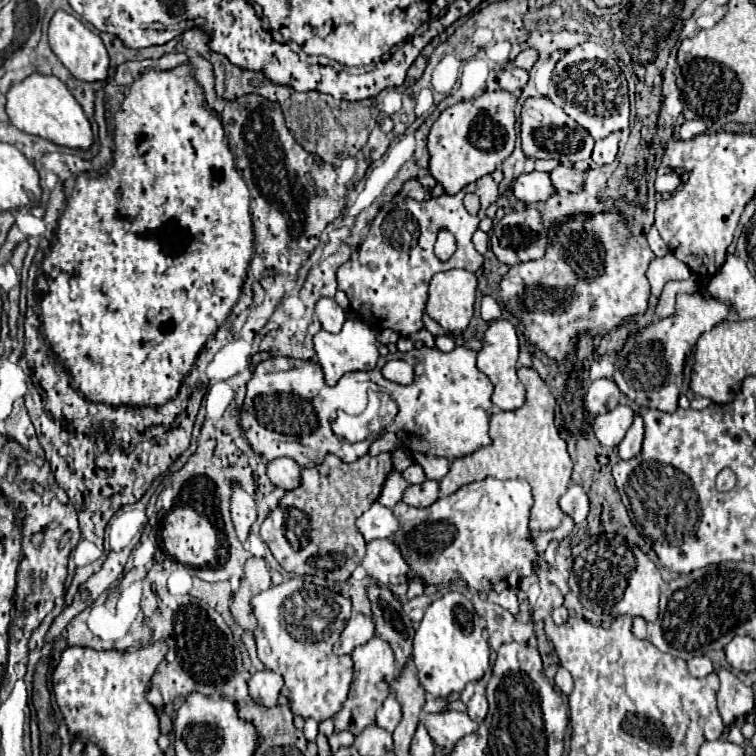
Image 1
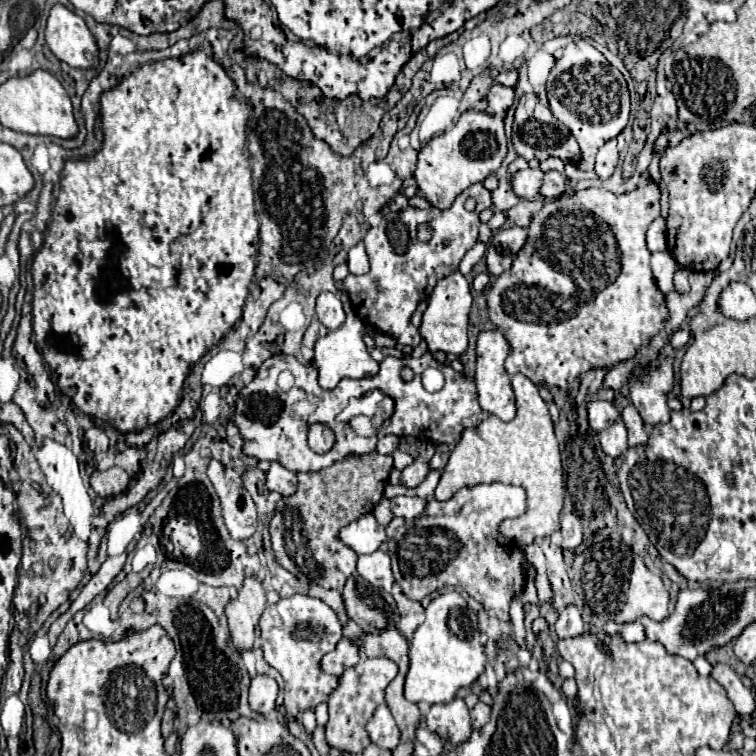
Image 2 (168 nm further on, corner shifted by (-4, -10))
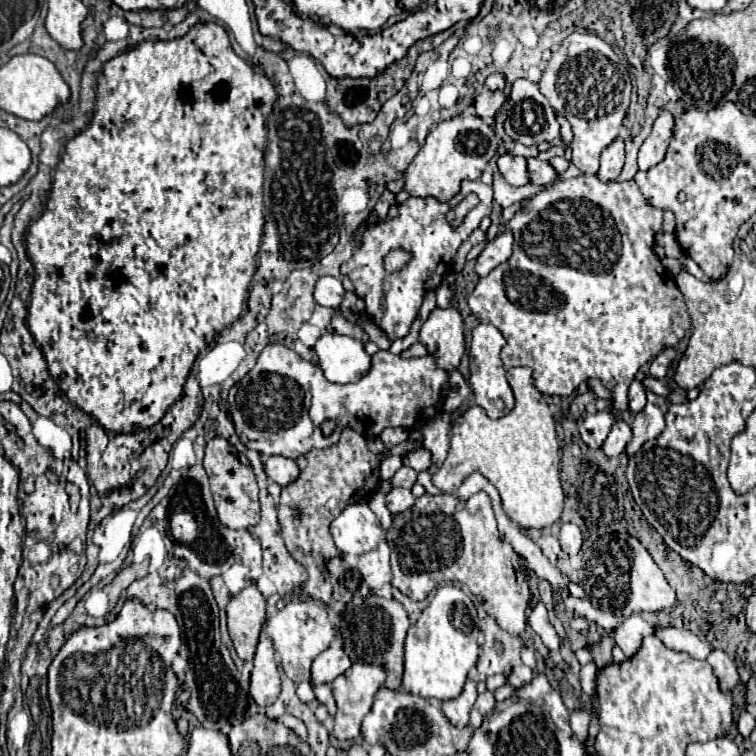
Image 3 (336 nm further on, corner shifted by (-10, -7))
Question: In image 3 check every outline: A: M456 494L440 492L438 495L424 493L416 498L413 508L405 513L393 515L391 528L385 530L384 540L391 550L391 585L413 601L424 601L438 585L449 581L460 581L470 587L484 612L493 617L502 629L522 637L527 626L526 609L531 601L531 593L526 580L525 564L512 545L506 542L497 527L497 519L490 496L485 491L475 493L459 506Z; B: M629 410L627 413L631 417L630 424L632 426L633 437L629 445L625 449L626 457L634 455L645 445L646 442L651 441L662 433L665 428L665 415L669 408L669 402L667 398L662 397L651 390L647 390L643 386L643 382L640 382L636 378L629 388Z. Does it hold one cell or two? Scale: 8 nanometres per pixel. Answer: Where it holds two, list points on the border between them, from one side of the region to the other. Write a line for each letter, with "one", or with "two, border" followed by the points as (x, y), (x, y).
A: one
B: two, border (646, 389), (644, 391), (646, 395), (645, 404), (631, 417)

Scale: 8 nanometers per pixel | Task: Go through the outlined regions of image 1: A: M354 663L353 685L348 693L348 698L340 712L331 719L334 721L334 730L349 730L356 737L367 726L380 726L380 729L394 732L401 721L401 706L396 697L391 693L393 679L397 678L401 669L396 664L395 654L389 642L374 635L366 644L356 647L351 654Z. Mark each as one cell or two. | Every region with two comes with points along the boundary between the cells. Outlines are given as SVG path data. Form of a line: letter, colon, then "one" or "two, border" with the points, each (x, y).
A: two, border (391, 693), (375, 712), (375, 722)

